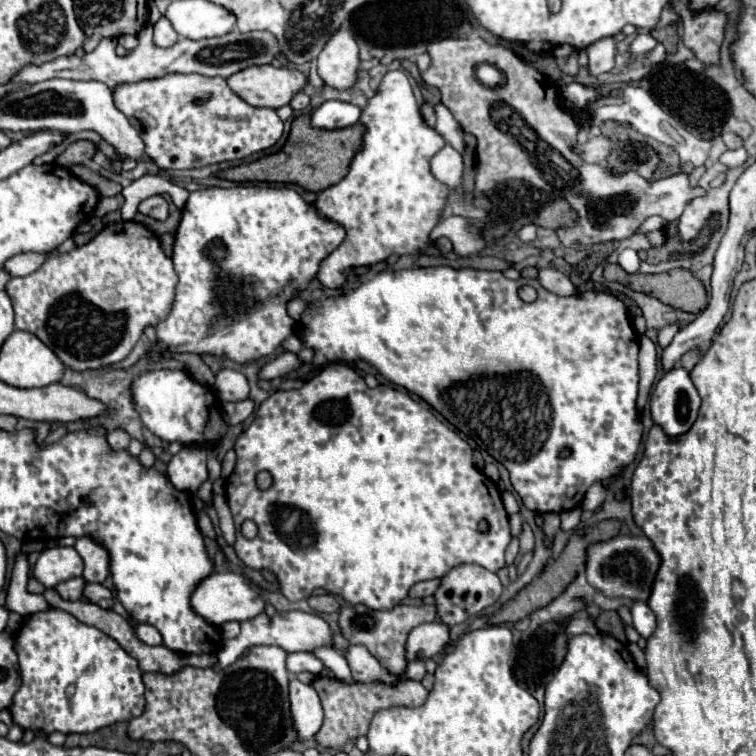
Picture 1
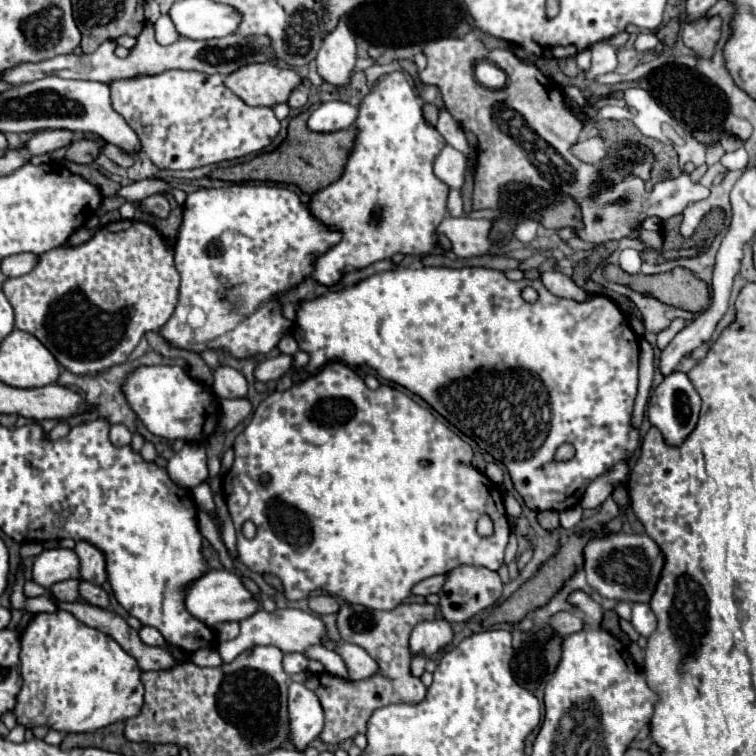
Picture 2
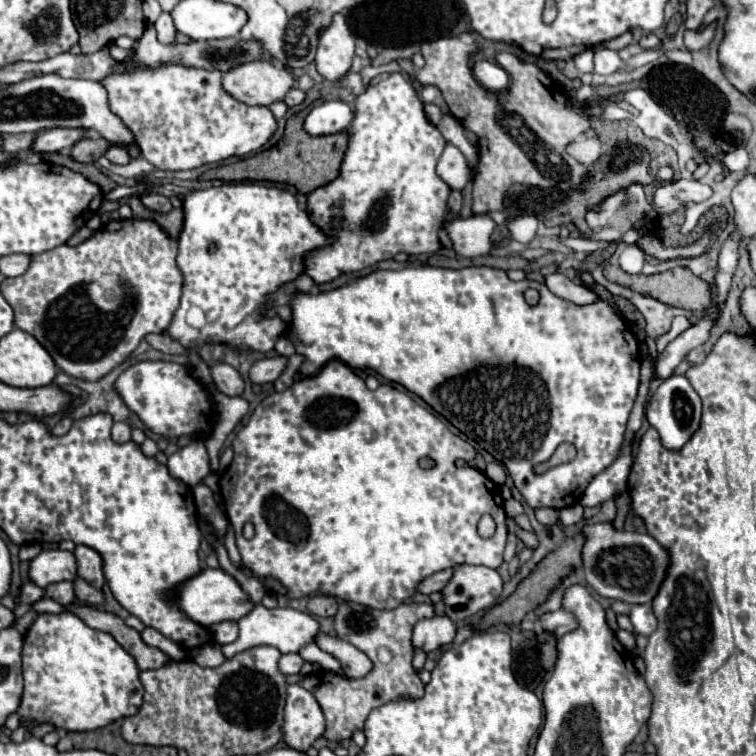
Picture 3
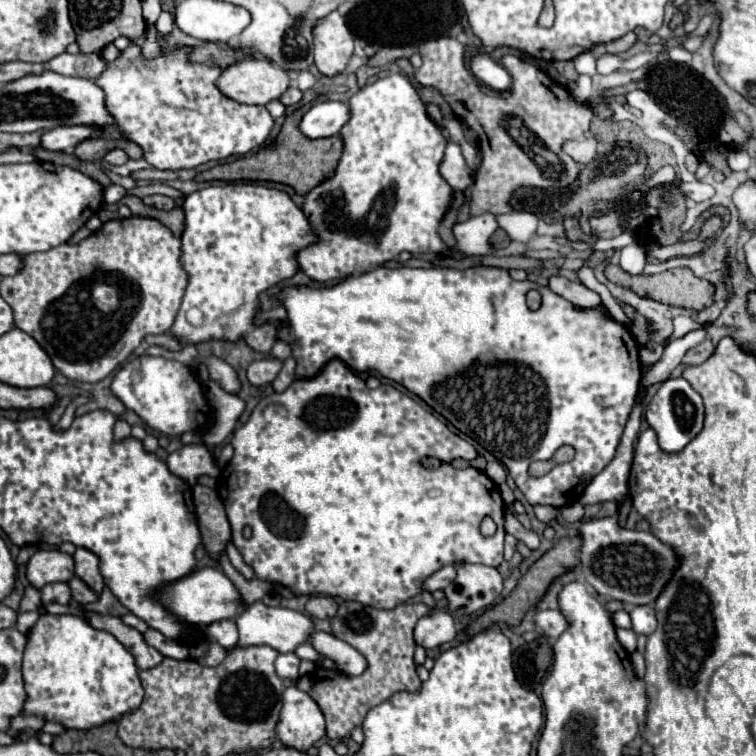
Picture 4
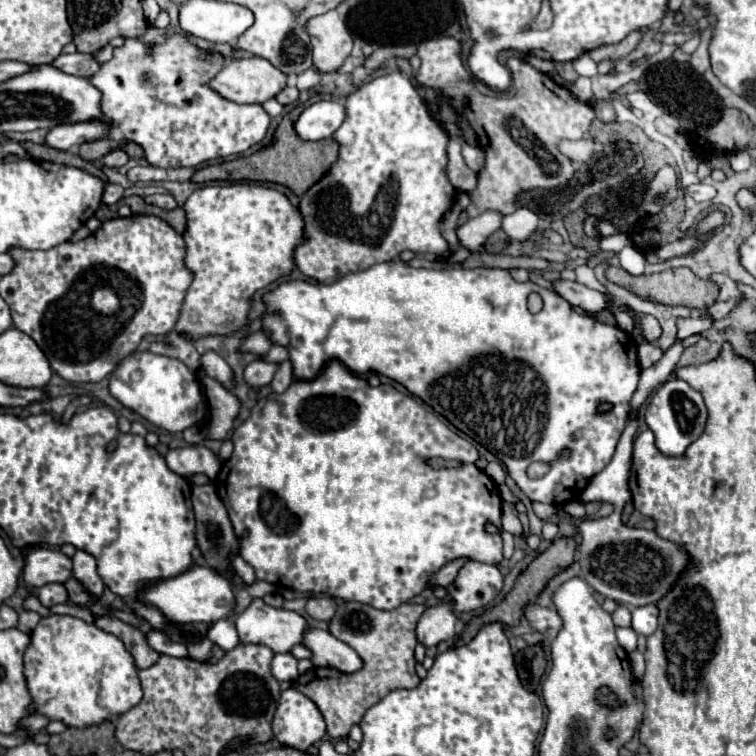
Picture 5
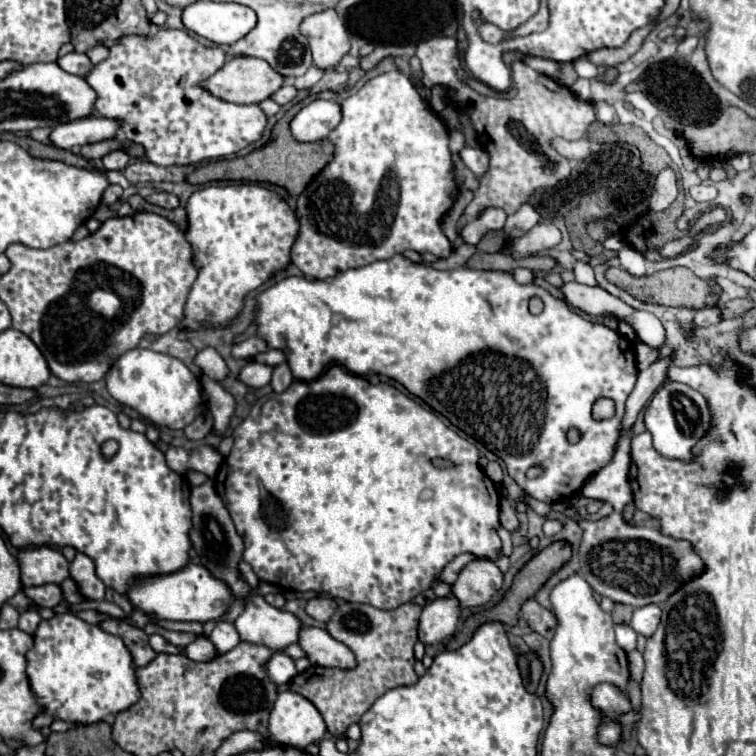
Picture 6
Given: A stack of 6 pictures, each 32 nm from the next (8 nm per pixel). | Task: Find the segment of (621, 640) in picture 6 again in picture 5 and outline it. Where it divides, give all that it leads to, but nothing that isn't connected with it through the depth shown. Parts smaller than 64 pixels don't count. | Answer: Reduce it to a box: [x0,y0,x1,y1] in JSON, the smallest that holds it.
[616,628,636,652]

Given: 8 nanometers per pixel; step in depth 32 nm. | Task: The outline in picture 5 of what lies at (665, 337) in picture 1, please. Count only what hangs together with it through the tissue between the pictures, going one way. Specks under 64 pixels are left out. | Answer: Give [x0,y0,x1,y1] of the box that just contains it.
[638,316,712,370]

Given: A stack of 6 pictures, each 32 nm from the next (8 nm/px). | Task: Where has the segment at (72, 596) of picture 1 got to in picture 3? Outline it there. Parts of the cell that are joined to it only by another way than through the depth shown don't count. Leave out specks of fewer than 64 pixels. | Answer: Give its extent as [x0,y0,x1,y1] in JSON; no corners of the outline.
[46,582,76,604]

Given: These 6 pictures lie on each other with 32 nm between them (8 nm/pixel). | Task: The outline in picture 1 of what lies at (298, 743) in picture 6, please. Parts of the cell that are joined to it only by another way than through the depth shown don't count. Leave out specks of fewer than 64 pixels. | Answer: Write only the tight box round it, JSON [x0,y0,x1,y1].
[290,678,322,738]

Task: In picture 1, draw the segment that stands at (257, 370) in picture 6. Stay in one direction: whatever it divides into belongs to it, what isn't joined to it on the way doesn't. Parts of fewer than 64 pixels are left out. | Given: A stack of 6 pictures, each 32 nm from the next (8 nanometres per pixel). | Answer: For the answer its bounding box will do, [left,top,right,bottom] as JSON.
[260,352,302,380]

